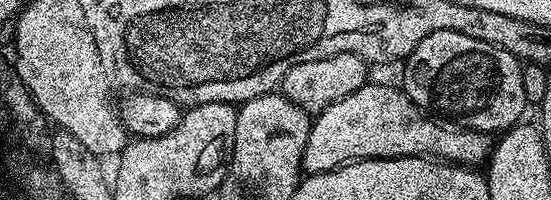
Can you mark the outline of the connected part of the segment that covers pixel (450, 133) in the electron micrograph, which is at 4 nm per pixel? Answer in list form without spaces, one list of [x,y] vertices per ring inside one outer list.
[[[368,81],[364,87],[357,89],[357,93],[349,93],[349,97],[329,105],[329,109],[318,112],[314,116],[309,141],[305,145],[303,171],[307,175],[316,175],[322,171],[334,171],[344,163],[358,163],[360,159],[400,159],[410,155],[434,157],[436,160],[456,165],[479,165],[490,156],[493,148],[493,139],[490,134],[458,125],[442,127],[439,124],[442,122],[438,118],[422,111],[411,101],[406,91],[398,86],[395,87],[386,87],[383,83]]]

